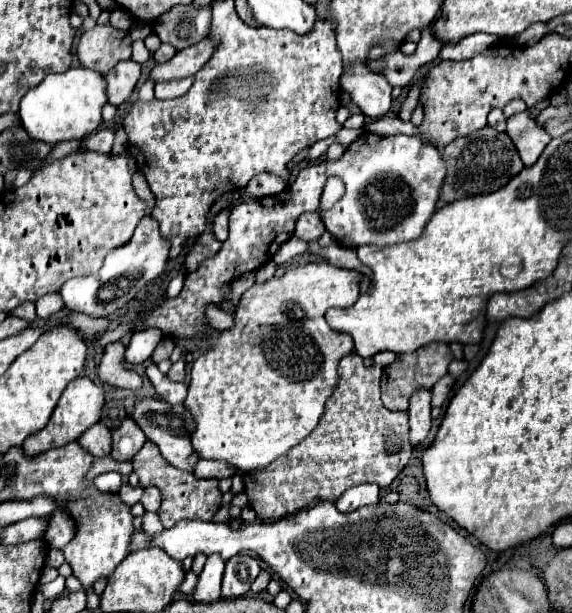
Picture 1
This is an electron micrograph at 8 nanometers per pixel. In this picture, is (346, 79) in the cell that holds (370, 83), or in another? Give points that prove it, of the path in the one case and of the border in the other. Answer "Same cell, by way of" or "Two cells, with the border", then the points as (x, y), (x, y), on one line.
Same cell, by way of (358, 80)

